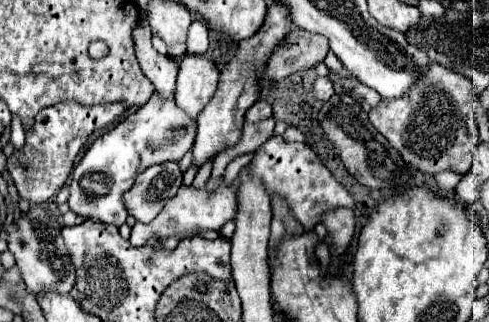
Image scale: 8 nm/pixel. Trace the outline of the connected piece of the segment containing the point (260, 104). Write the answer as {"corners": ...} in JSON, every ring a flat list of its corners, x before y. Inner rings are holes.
{"corners":[[259,100,247,111,245,121,256,123,269,117,271,117,270,104,266,101]]}

